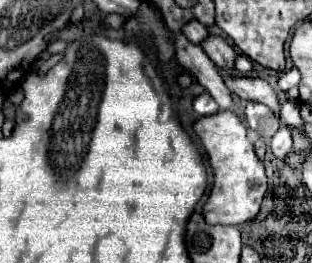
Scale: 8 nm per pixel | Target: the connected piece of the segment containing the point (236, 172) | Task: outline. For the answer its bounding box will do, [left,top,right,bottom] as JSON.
[192,111,266,225]

